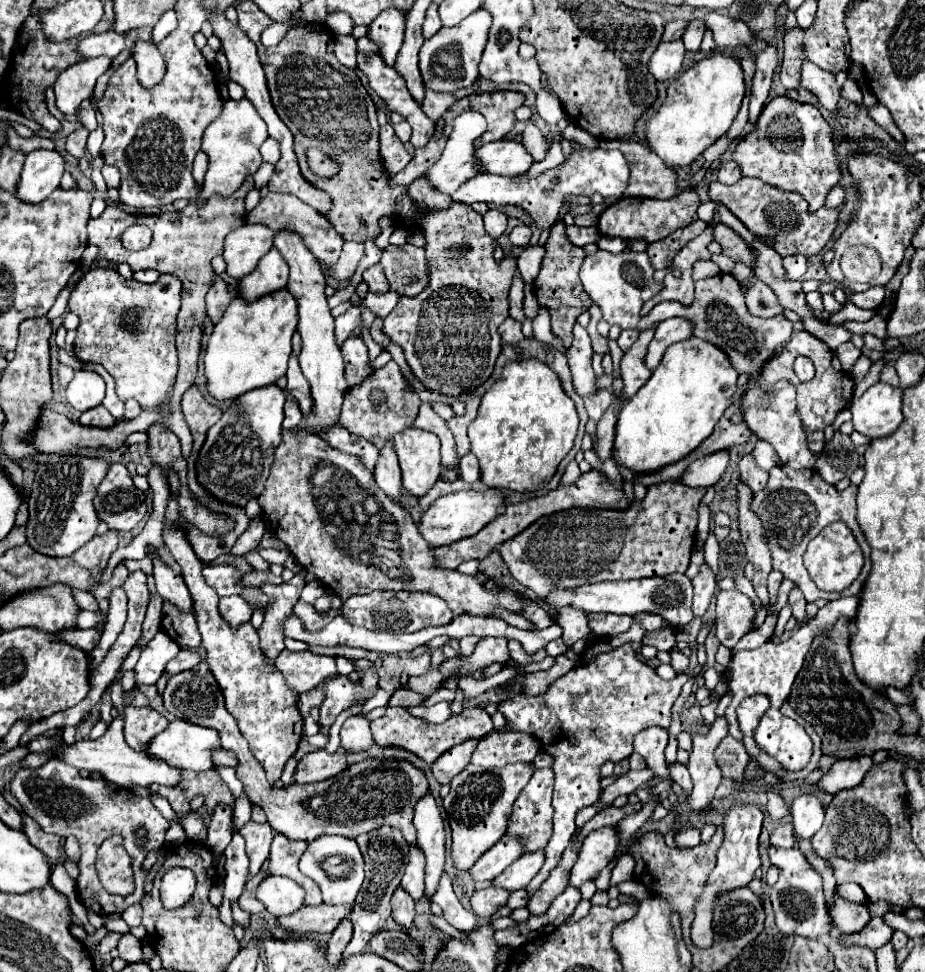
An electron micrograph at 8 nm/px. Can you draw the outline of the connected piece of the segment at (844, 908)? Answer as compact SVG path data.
M834 890L834 902L830 906L830 916L834 924L840 928L844 934L854 934L860 932L868 922L870 922L870 912L866 904L856 904L850 900L844 900L838 896Z

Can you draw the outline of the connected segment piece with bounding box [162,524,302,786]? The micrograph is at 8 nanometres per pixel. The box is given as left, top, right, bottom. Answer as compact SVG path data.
M164 524L162 536L164 536L166 548L174 556L174 560L180 564L182 578L192 596L192 608L194 608L194 616L198 620L198 628L202 634L206 662L216 682L222 688L226 710L236 718L242 736L250 744L250 752L262 764L268 776L268 782L274 786L284 770L286 760L294 756L302 738L302 716L296 708L298 692L294 688L288 688L288 684L284 684L284 676L272 664L266 662L260 650L258 632L252 628L250 622L244 622L238 628L232 628L220 616L220 610L218 610L220 596L216 594L214 588L206 584L202 576L202 562L192 552L192 546L188 544L188 540L184 540L184 530L168 528L168 524Z

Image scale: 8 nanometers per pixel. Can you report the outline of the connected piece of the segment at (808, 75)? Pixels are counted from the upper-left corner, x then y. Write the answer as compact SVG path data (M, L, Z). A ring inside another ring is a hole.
M804 62L802 86L806 90L810 90L828 112L836 112L838 110L840 88L836 86L836 78L832 74L820 70L812 62Z

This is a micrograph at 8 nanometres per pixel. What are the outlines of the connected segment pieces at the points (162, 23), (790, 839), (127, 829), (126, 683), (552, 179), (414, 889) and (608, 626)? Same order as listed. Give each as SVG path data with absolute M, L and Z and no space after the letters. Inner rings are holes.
M168 10L168 12L158 20L158 24L152 28L152 40L154 40L154 44L158 44L160 40L164 40L176 26L178 26L176 14L174 14L174 10Z
M786 822L786 824L778 824L774 828L774 832L770 834L770 844L778 846L778 848L792 848L796 844L794 836L792 836L792 826Z
M48 760L40 768L22 768L16 772L10 792L16 796L16 800L22 804L24 812L40 824L44 832L58 834L58 836L76 836L82 848L80 858L80 878L78 878L78 896L80 902L86 906L86 910L92 910L100 916L108 912L122 912L128 906L136 904L144 896L144 880L146 872L142 872L140 864L144 856L150 850L158 850L162 846L164 834L170 828L170 820L162 818L162 814L156 810L156 806L150 802L148 796L136 796L126 788L116 788L116 784L108 784L106 780L92 780L82 778L76 768L70 764L64 764L62 760ZM144 824L148 828L148 844L144 850L136 846L136 828ZM120 834L124 836L124 848L132 856L132 870L134 870L134 892L130 896L112 896L104 890L104 886L98 880L98 872L94 868L96 852L108 836Z
M134 670L122 672L122 674L118 676L118 680L120 680L120 684L122 684L124 692L126 692L123 696L123 699L125 701L127 692L130 692L133 688L136 688L136 676L134 676Z
M580 148L572 150L564 162L552 170L542 172L536 178L520 176L494 176L494 174L480 174L472 180L464 182L454 194L454 202L474 204L486 202L496 206L518 206L522 208L540 230L548 230L560 216L562 208L566 206L566 196L592 196L592 194L608 194L608 196L622 196L628 184L628 162L618 150L602 150L602 148Z
M410 846L410 862L402 876L400 886L414 898L420 900L424 896L424 852L418 846Z
M593 613L588 615L589 627L598 636L598 638L608 638L626 632L632 626L630 616L620 616L612 613Z

